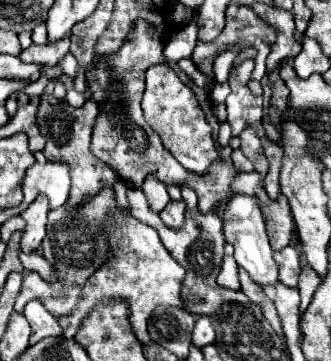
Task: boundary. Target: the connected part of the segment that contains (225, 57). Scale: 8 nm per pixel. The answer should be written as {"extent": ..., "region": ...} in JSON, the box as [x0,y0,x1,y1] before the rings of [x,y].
{"extent":[213,47,241,83],"region":[[[236,47],[222,52],[214,61],[213,71],[215,81],[217,83],[223,83],[227,81],[230,72],[231,65],[234,59],[241,52],[240,49]]]}

